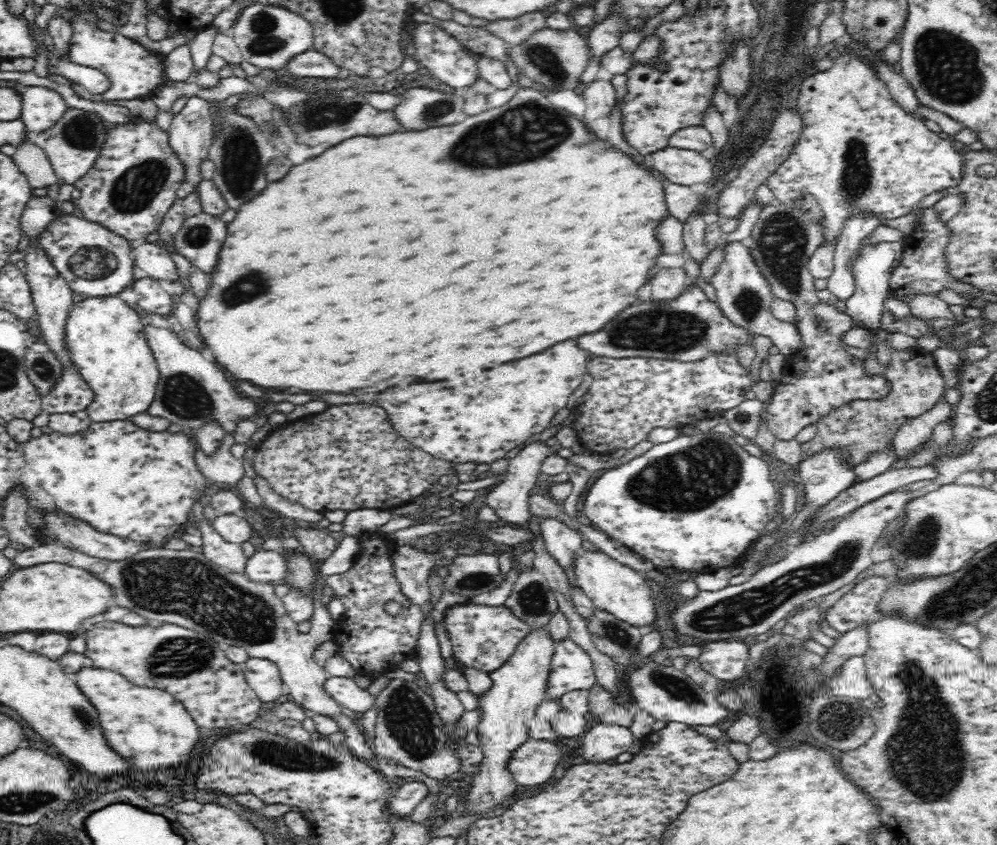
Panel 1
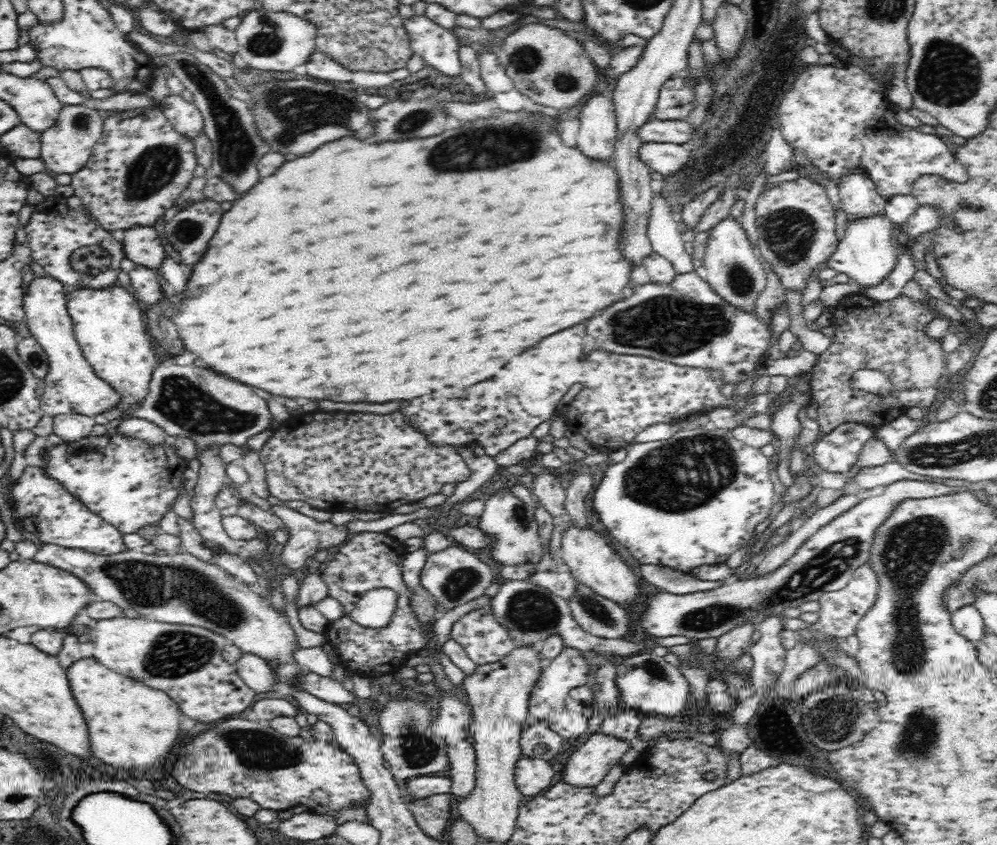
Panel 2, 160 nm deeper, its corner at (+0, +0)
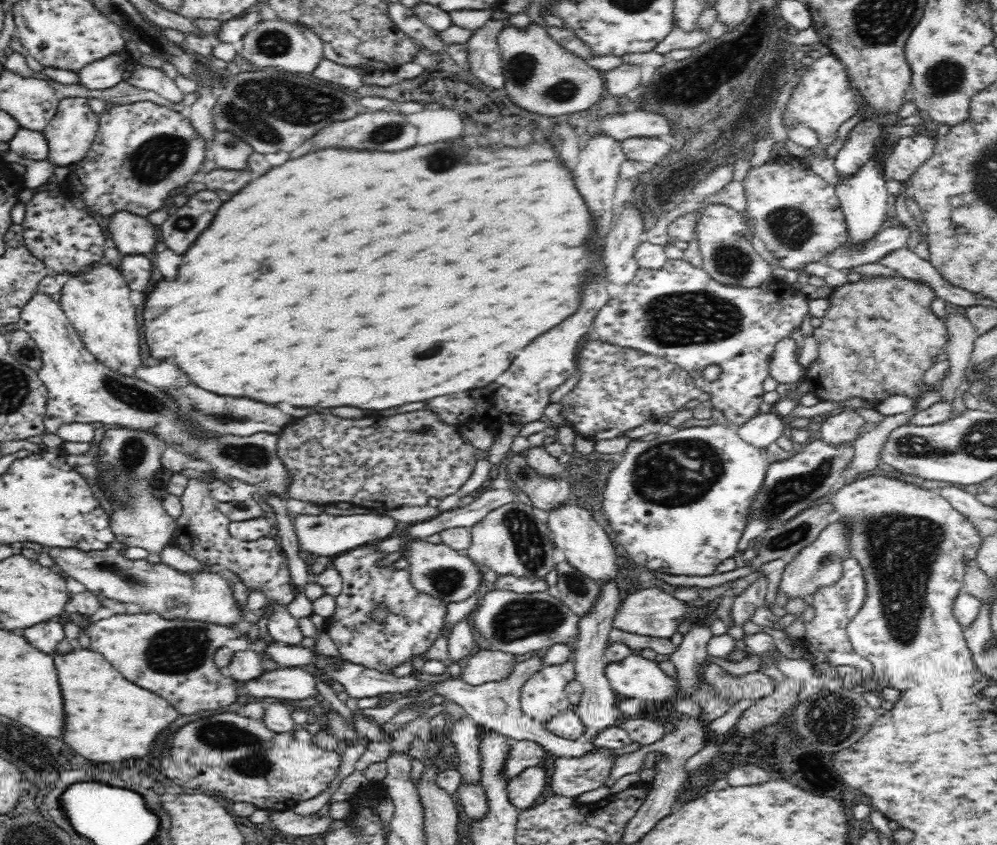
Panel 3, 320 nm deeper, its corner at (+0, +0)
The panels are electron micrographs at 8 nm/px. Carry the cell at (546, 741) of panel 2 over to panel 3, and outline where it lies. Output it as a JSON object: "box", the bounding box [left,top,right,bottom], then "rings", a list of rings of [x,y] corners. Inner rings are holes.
{"box":[503,740,547,783],"rings":[[[528,740],[511,742],[510,746],[511,750],[503,769],[503,780],[507,783],[526,768],[541,766],[546,759],[547,752]]]}

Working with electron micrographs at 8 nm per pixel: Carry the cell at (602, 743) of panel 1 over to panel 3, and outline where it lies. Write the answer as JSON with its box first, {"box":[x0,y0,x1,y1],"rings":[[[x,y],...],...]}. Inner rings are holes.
{"box":[550,749,617,799],"rings":[[[602,749],[582,758],[556,757],[550,790],[554,795],[576,799],[584,792],[604,787],[617,752]]]}

